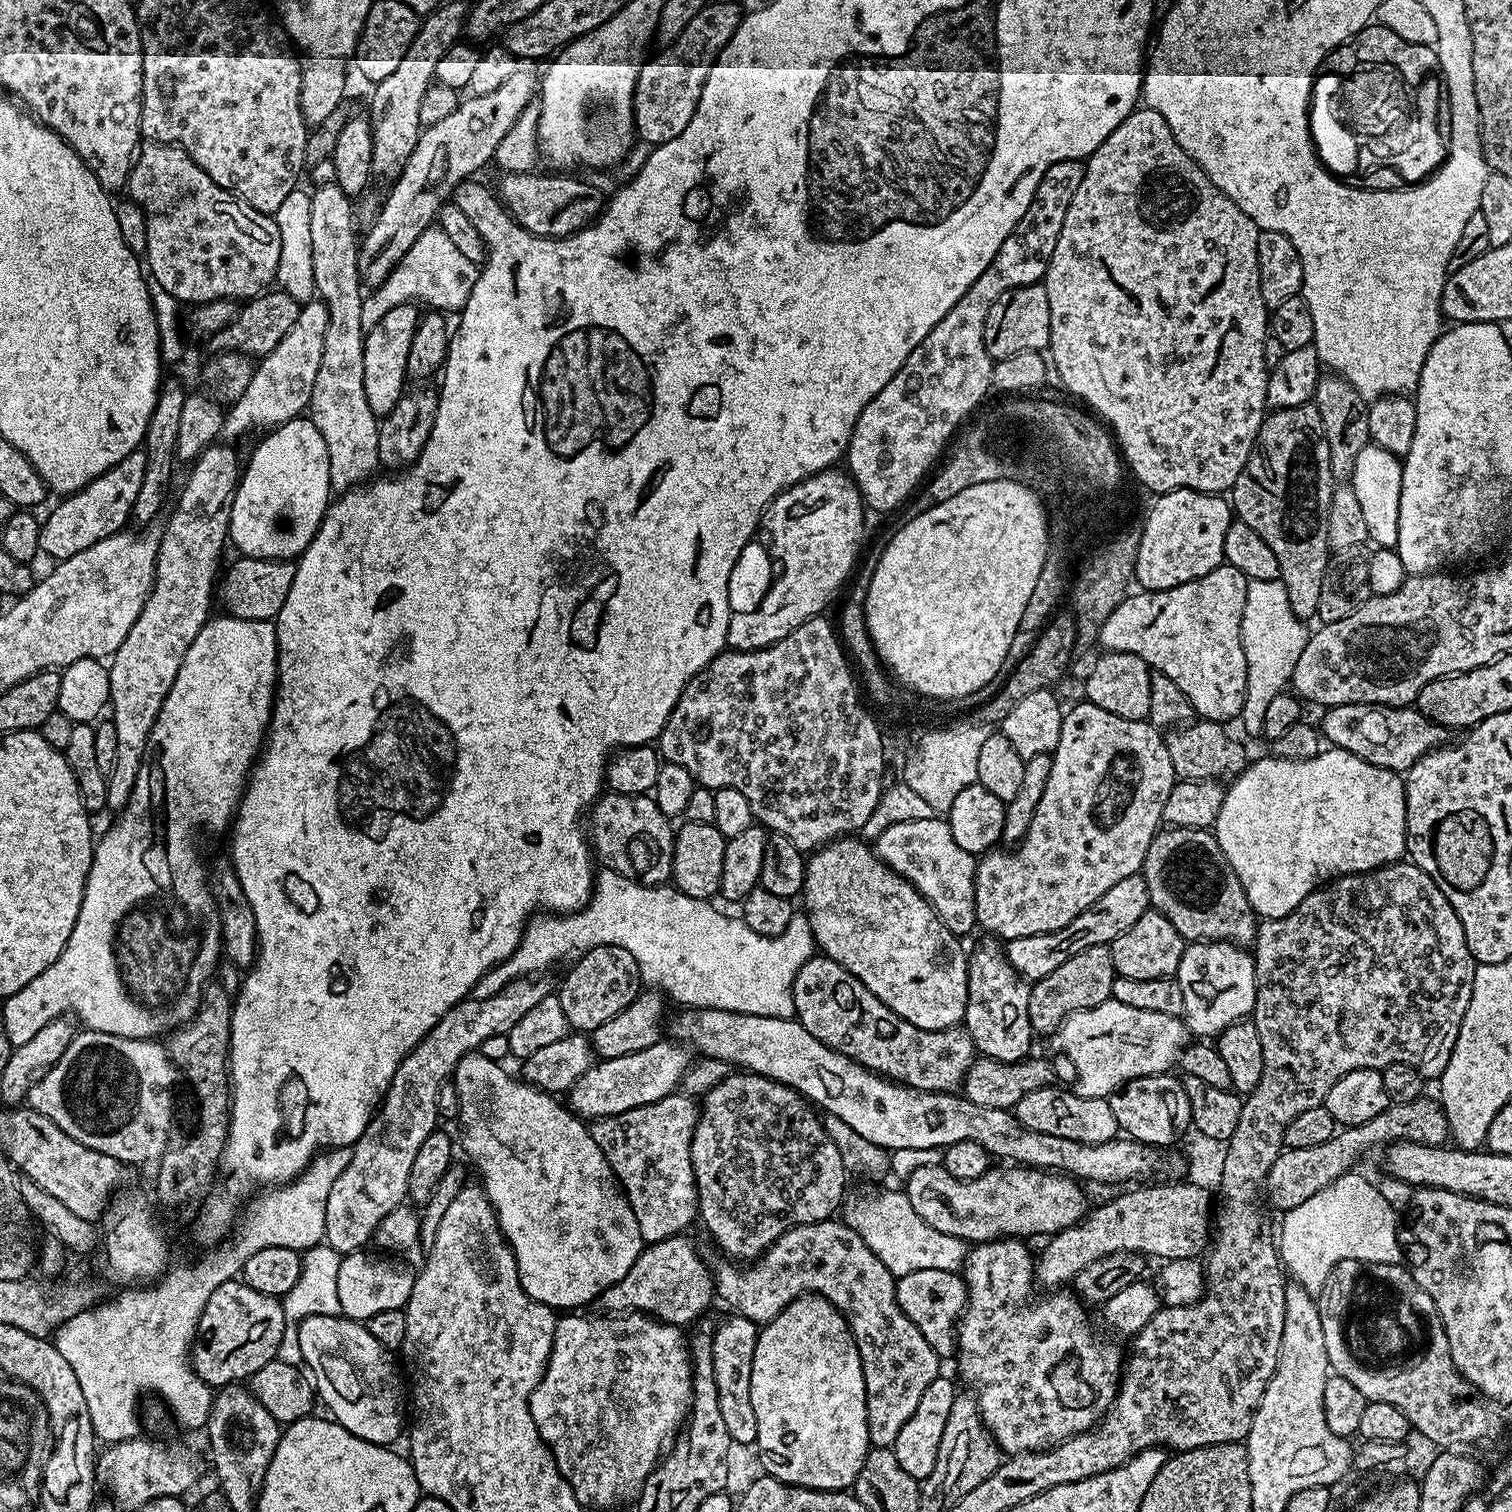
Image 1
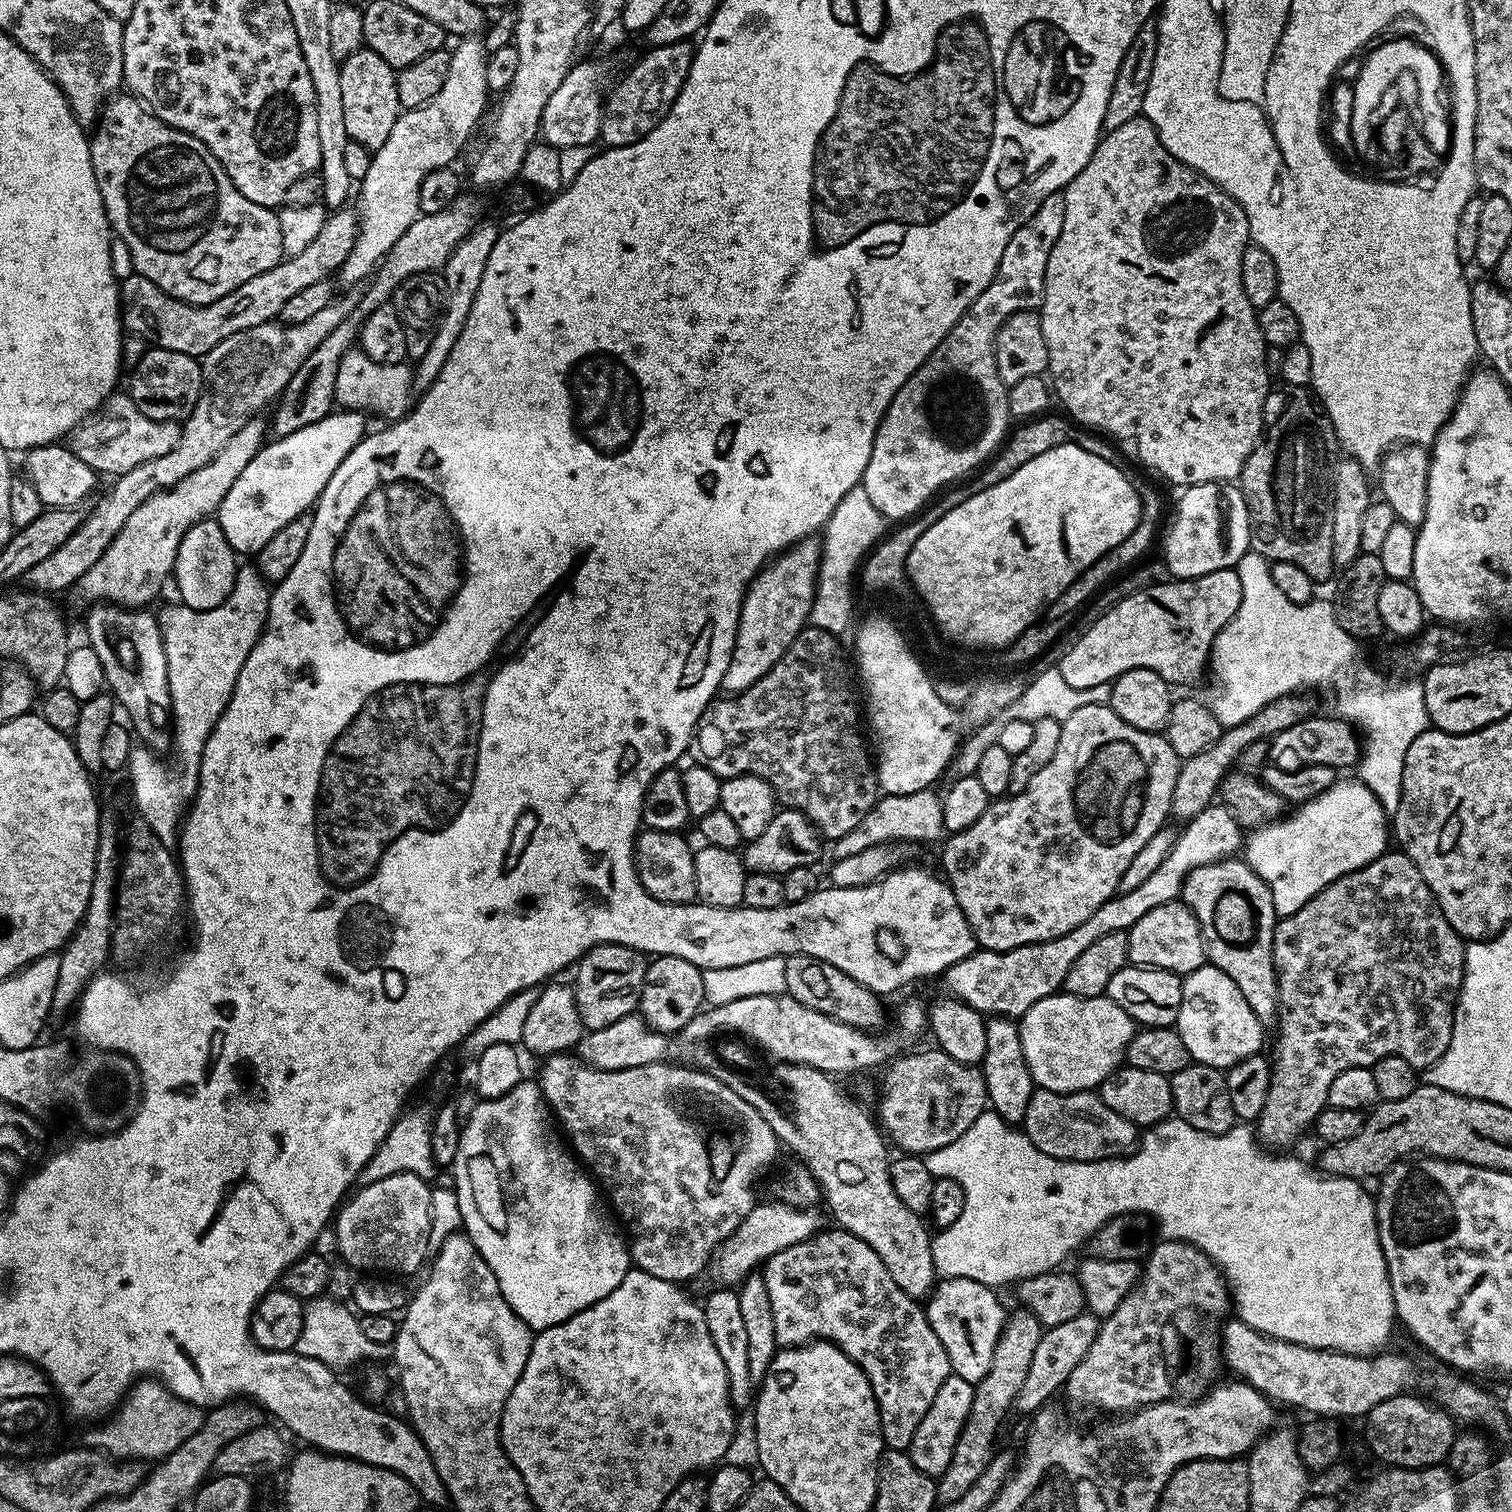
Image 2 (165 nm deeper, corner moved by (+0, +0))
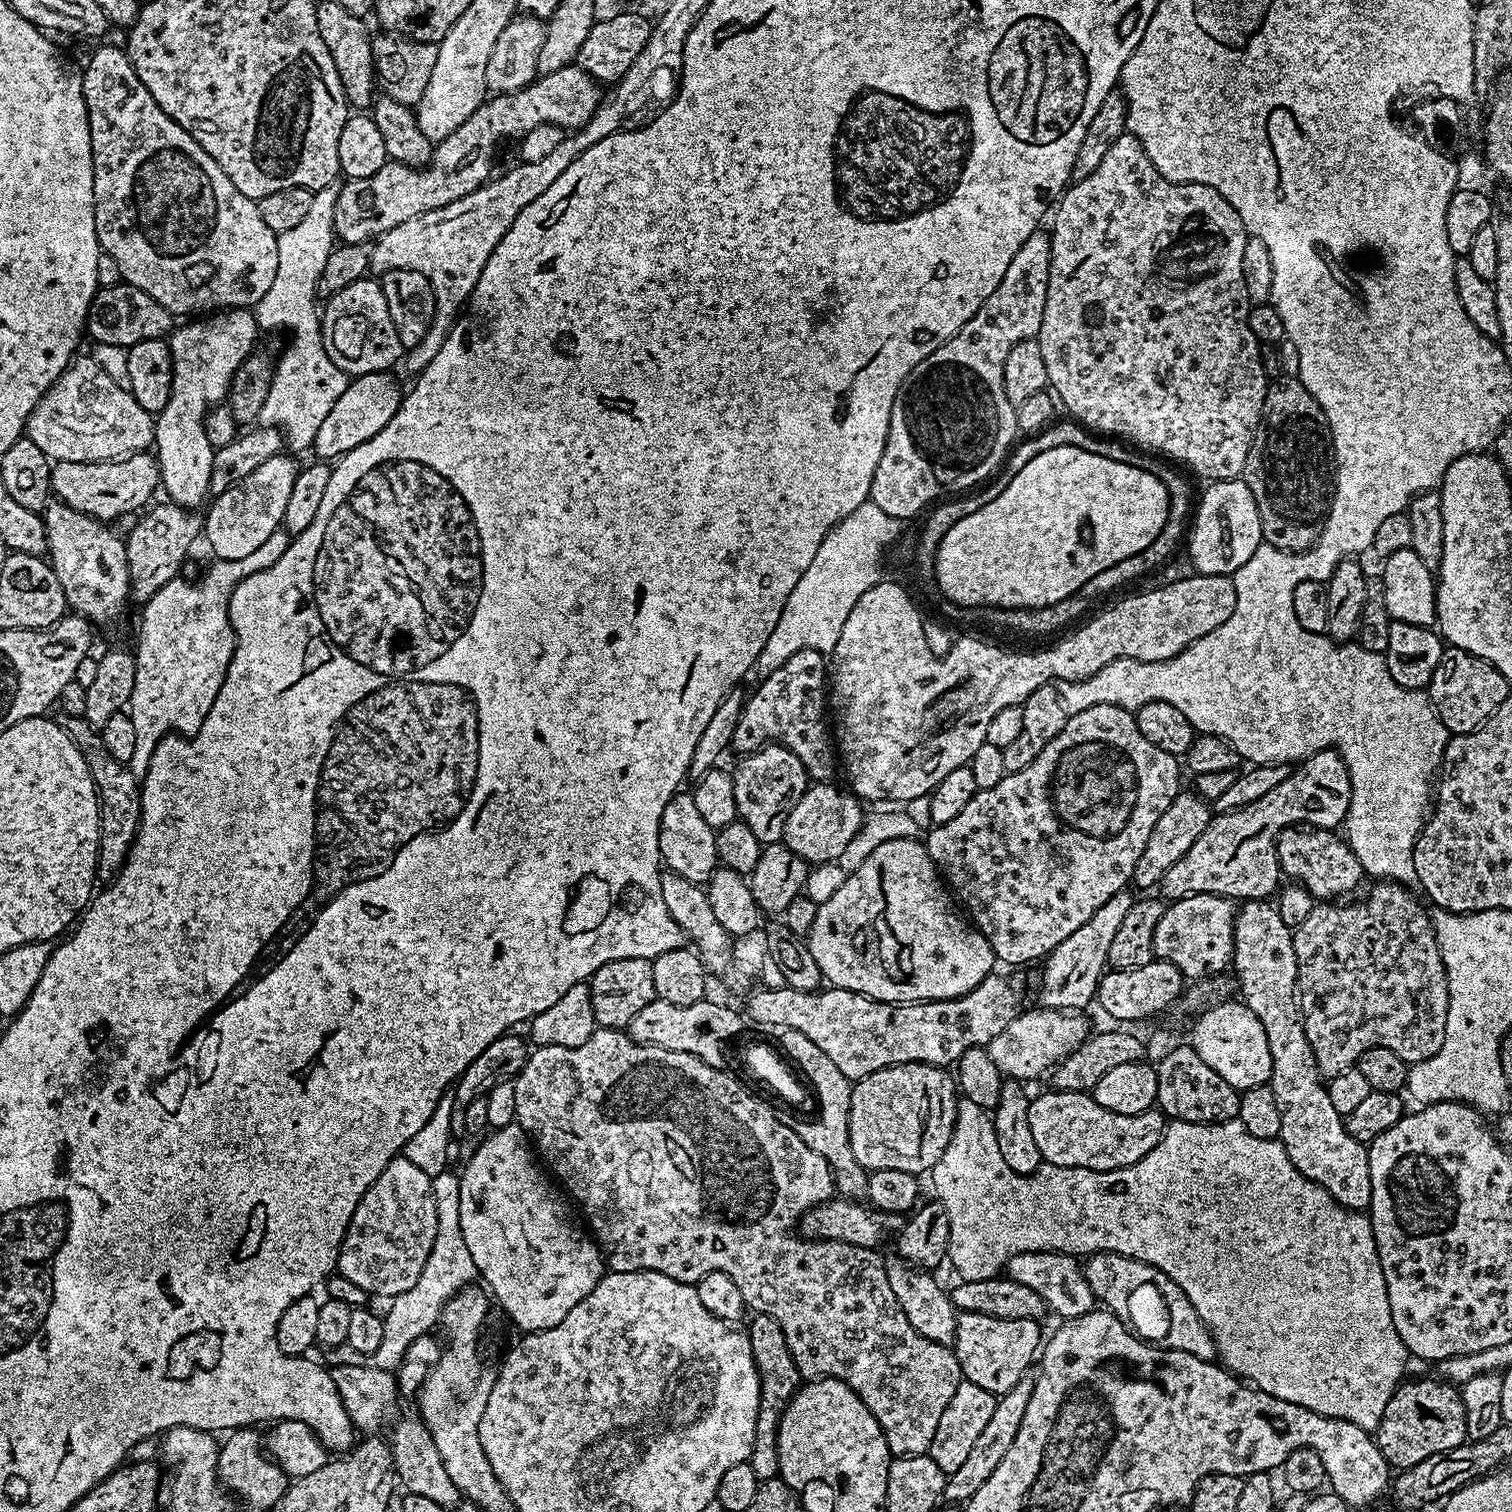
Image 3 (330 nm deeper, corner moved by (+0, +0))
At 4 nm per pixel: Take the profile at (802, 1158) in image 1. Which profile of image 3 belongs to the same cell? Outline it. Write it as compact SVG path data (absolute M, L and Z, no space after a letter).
M753 1315L746 1324L750 1338L750 1350L760 1379L760 1397L758 1398L758 1422L754 1426L754 1446L748 1455L747 1463L760 1481L775 1480L780 1475L778 1462L778 1426L786 1406L802 1383L802 1373L796 1369L790 1346L786 1346L786 1334L773 1316Z

